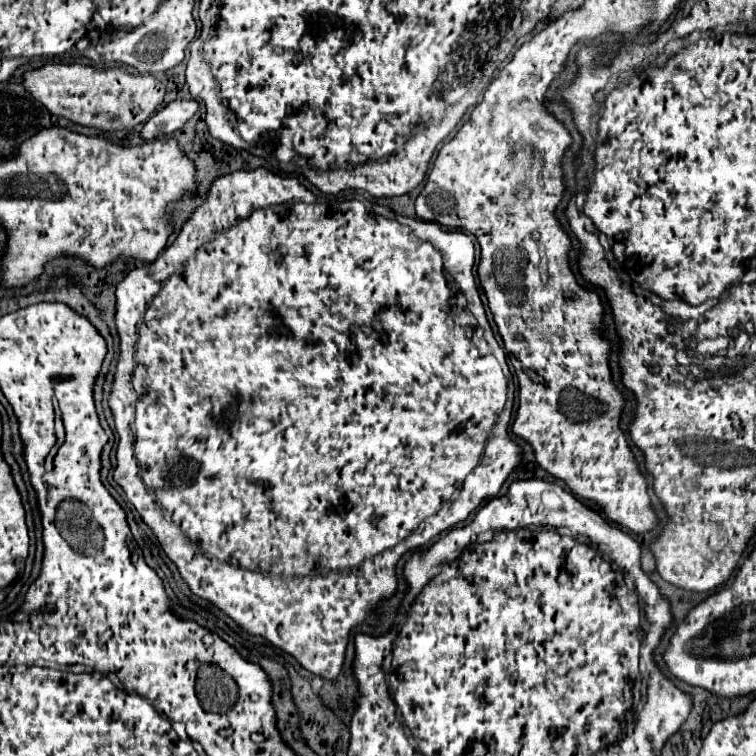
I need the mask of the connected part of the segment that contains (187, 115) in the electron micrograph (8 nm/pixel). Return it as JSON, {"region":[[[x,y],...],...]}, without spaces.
{"region":[[[174,100],[158,110],[152,118],[168,118],[168,136],[180,130],[198,112],[198,102],[194,100]]]}

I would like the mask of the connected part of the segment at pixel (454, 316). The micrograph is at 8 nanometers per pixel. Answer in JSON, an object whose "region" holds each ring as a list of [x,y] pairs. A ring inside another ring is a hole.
{"region":[[[266,168],[250,172],[240,170],[216,178],[204,196],[204,202],[184,222],[176,240],[162,250],[154,262],[130,270],[128,276],[116,286],[116,326],[120,334],[122,358],[118,360],[112,394],[108,400],[120,438],[114,480],[122,486],[142,520],[158,536],[162,550],[178,566],[180,576],[188,582],[196,596],[216,604],[250,634],[262,636],[274,646],[290,652],[308,672],[316,676],[332,680],[340,674],[352,628],[366,622],[368,610],[382,598],[394,594],[394,568],[400,556],[414,548],[426,546],[440,532],[464,522],[468,514],[482,504],[482,500],[494,498],[500,492],[502,484],[520,462],[520,448],[506,432],[512,410],[512,402],[506,402],[506,376],[502,372],[502,368],[508,370],[506,354],[492,334],[472,274],[475,240],[472,234],[442,230],[432,222],[398,218],[390,212],[376,212],[358,200],[318,194],[314,202],[314,194],[308,192],[296,178],[282,178]],[[416,232],[422,232],[422,236],[436,236],[436,248],[440,248],[440,252],[426,240],[418,238]],[[452,278],[460,284],[464,294],[456,288],[456,284],[452,284]],[[246,302],[248,306],[252,302],[252,308],[244,314]],[[244,562],[250,562],[252,570],[244,568]]]}

